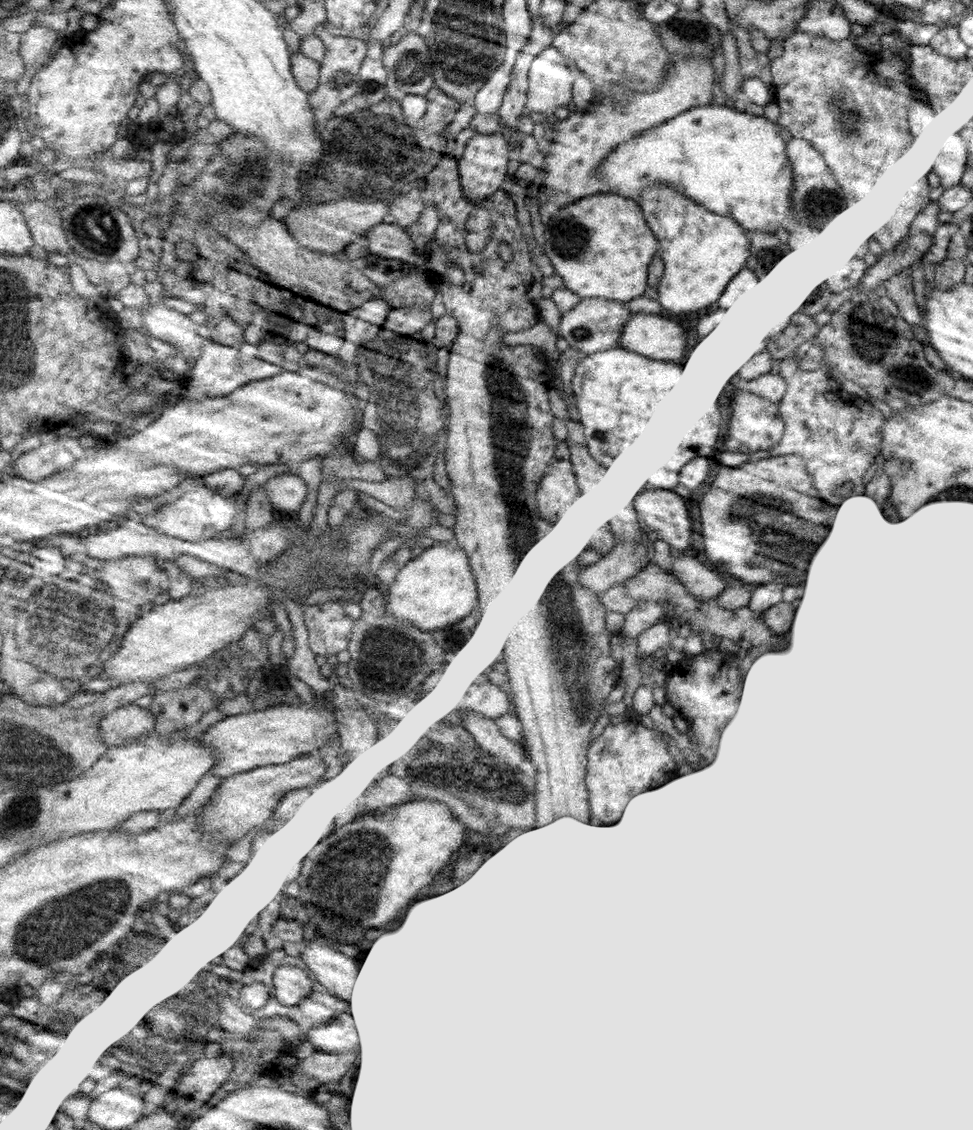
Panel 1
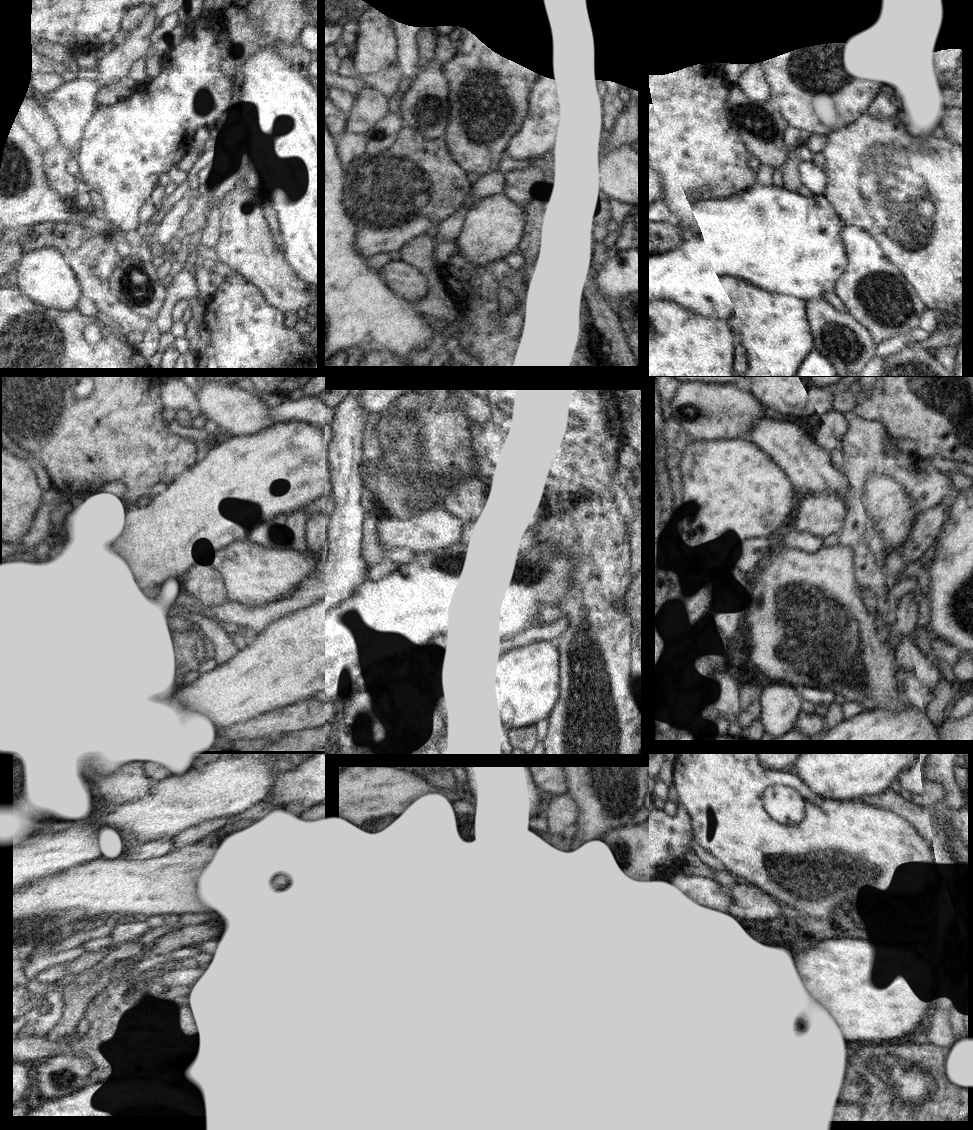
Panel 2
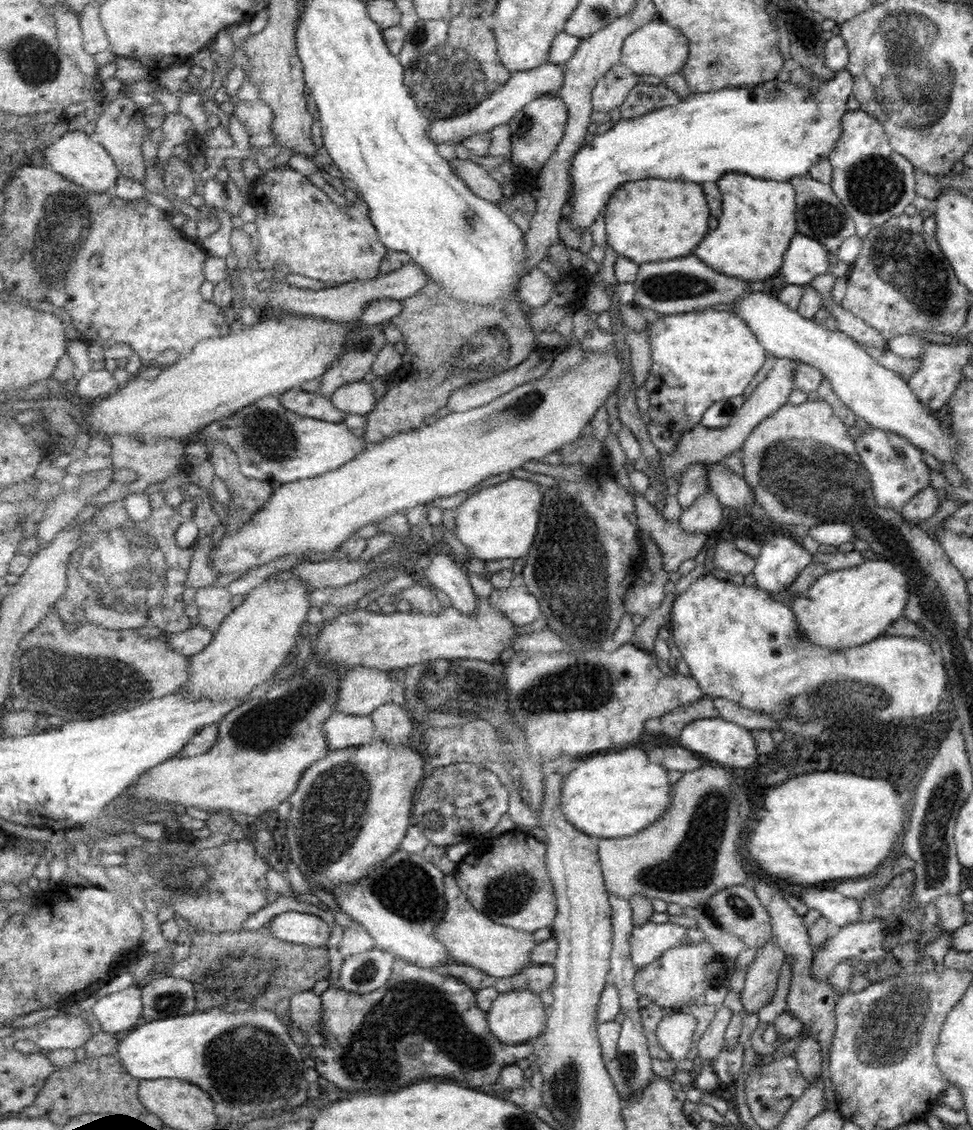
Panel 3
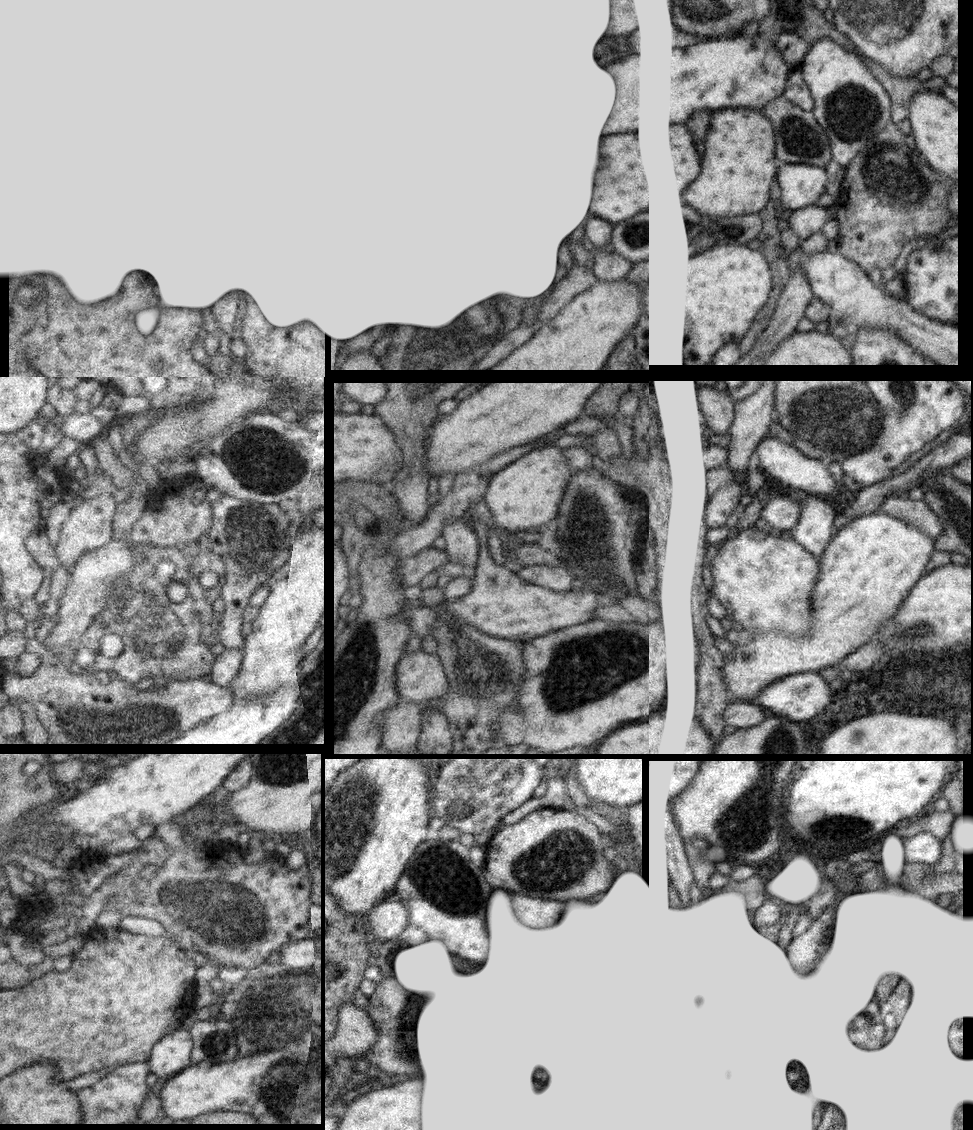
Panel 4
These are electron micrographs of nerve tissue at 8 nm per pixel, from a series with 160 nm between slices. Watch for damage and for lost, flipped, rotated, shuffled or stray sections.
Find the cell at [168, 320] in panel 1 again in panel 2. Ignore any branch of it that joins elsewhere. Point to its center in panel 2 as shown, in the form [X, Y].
[240, 412]

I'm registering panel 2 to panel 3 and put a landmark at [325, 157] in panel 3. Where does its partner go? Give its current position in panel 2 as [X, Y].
[277, 267]

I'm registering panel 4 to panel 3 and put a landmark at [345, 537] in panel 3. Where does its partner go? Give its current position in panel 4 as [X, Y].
[363, 533]

